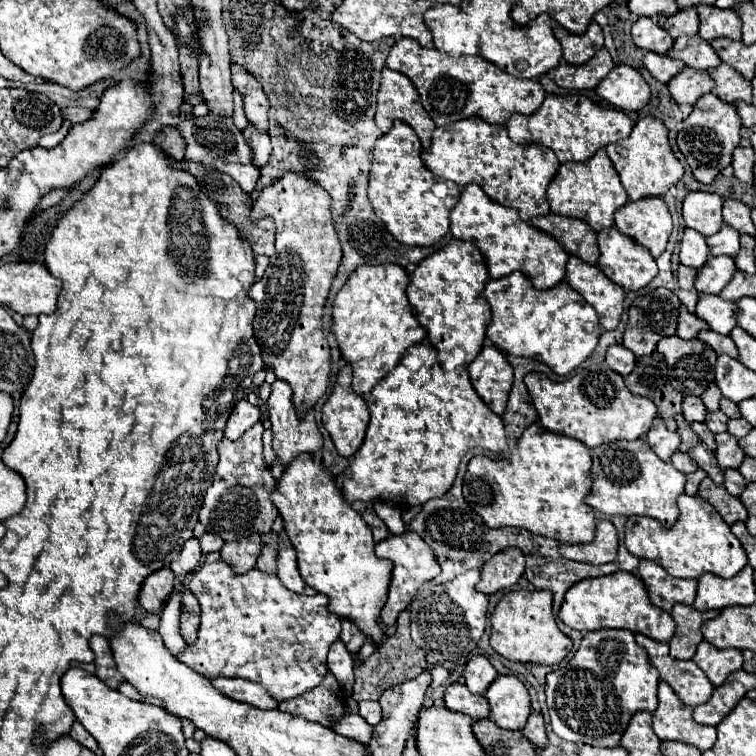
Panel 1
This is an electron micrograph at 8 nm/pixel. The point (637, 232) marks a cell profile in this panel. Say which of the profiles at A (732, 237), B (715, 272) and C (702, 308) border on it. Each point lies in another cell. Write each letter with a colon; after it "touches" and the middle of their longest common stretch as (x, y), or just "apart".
A: apart
B: apart
C: apart

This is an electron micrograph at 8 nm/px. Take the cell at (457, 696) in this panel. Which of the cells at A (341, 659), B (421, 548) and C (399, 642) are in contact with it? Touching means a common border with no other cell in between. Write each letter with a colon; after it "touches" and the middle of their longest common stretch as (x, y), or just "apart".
A: apart
B: apart
C: apart

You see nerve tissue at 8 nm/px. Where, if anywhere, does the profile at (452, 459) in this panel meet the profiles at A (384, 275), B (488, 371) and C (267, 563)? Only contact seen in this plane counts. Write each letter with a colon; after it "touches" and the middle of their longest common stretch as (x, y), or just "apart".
A: touches (392, 368)
B: touches (479, 395)
C: apart

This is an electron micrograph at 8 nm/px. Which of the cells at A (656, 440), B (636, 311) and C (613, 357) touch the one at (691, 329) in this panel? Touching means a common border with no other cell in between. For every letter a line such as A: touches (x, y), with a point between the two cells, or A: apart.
A: apart
B: touches (677, 319)
C: apart

